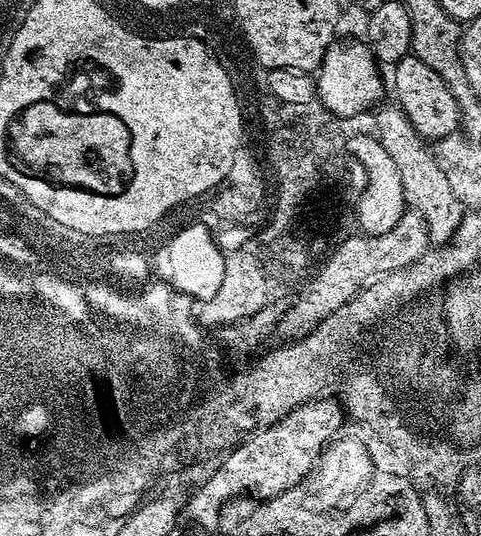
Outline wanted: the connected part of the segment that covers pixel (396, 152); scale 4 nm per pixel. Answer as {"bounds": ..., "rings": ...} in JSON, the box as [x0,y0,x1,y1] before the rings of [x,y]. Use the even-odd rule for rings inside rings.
{"bounds":[374,104,465,245],"rings":[[[382,104],[374,112],[375,135],[400,172],[402,191],[408,208],[422,218],[430,242],[442,245],[450,241],[458,229],[465,214],[464,204],[451,191],[443,172],[435,162],[432,150],[417,135],[403,109],[398,104],[390,104]]]}

